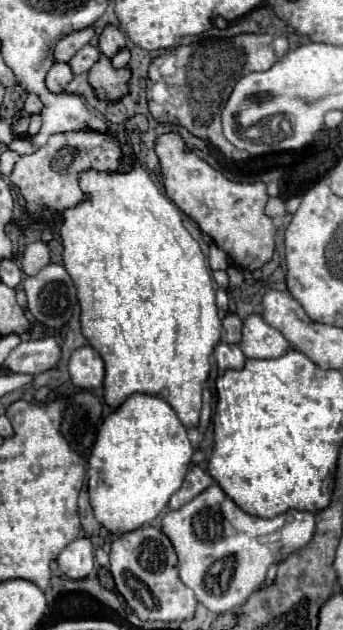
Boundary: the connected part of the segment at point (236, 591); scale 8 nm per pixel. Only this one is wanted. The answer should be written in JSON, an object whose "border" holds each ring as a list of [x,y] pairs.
{"border":[[[216,483],[162,519],[162,531],[178,553],[180,579],[214,613],[226,613],[246,603],[248,595],[264,583],[268,567],[302,549],[312,539],[314,529],[314,515],[298,509],[288,509],[274,519],[248,515]]]}

